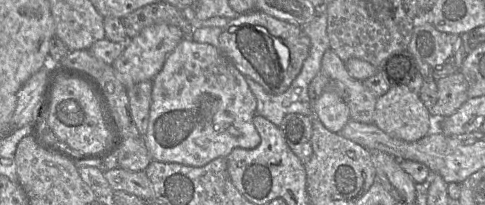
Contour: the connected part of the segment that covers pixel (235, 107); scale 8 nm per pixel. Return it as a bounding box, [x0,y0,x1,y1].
[144,39,260,167]

